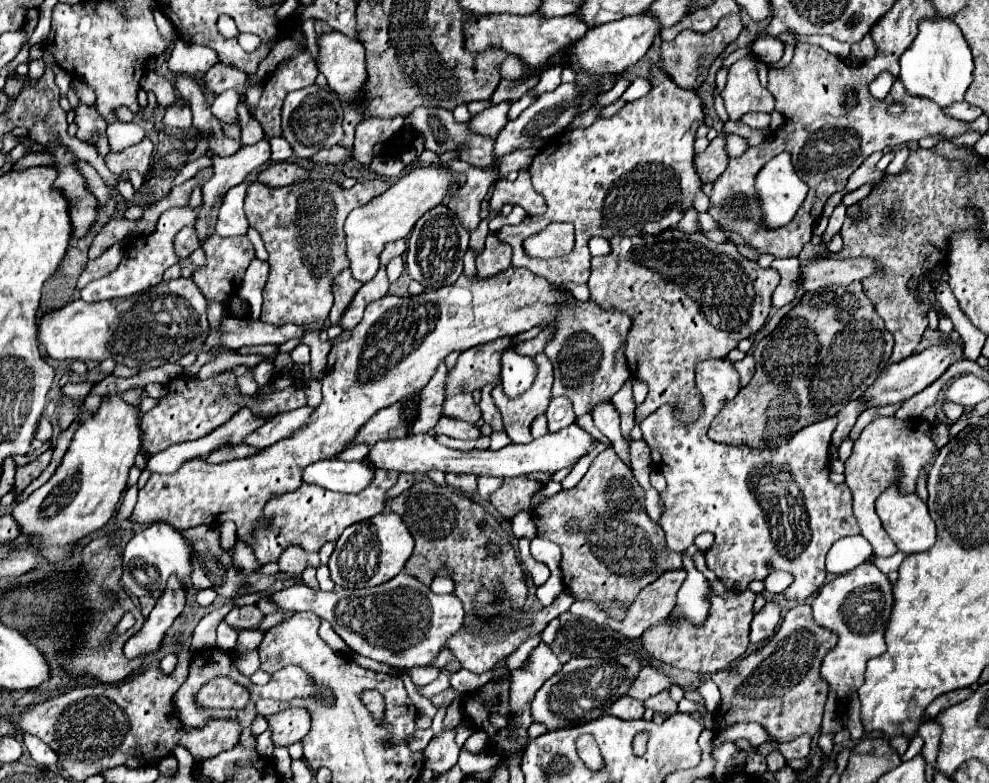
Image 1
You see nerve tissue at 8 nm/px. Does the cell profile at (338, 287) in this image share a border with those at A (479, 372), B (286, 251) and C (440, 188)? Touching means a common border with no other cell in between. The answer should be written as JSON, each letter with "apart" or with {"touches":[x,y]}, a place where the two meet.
{"A":"apart","B":{"touches":[331,290]},"C":{"touches":[354,278]}}

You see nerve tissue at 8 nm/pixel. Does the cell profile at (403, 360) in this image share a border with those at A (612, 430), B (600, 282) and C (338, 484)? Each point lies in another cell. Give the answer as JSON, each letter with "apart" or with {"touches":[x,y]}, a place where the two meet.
{"A":{"touches":[598,403]},"B":{"touches":[628,331]},"C":{"touches":[314,463]}}

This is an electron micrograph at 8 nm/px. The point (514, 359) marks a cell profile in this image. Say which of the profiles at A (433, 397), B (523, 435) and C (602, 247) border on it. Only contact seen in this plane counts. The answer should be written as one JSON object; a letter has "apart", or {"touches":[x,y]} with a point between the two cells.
{"A":"apart","B":{"touches":[526,387]},"C":"apart"}

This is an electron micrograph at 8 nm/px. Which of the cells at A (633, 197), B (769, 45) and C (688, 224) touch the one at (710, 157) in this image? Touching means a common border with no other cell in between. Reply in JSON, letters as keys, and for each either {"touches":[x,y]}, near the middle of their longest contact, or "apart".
{"A":{"touches":[695,170]},"B":"apart","C":"apart"}

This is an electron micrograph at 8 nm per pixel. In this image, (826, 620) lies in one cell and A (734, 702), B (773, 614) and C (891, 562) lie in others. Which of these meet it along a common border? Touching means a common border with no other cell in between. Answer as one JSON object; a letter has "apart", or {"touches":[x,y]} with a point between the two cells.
{"A":{"touches":[828,651]},"B":"apart","C":{"touches":[878,569]}}

